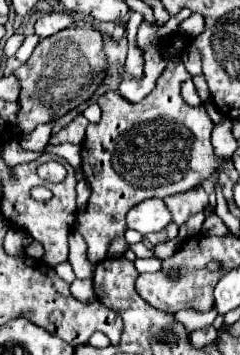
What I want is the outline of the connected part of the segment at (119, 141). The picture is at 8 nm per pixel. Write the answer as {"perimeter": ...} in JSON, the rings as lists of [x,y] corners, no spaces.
{"perimeter":[[[169,62],[155,88],[141,100],[129,102],[117,90],[99,96],[101,120],[87,126],[81,144],[81,170],[91,188],[85,214],[77,216],[75,230],[87,242],[87,256],[93,264],[105,258],[113,238],[125,234],[125,214],[147,198],[165,198],[187,192],[207,180],[223,160],[213,154],[213,122],[205,106],[189,106],[181,98],[181,84],[191,74],[183,62]]]}

